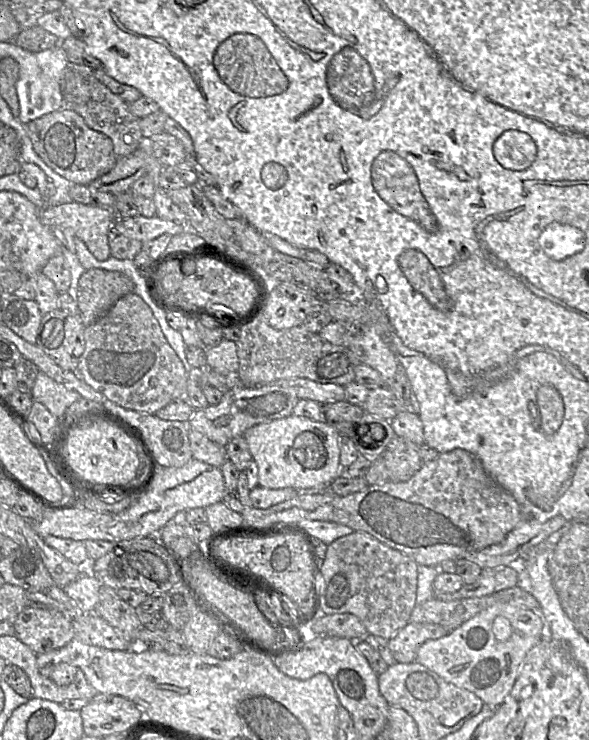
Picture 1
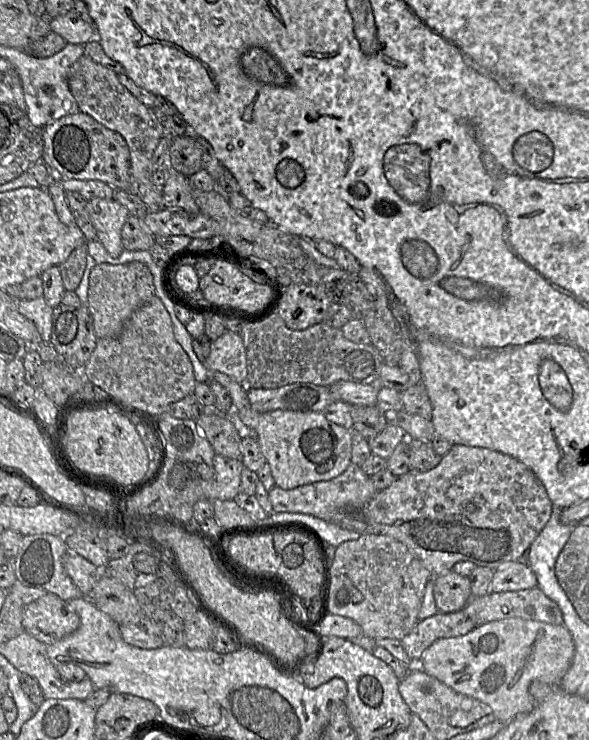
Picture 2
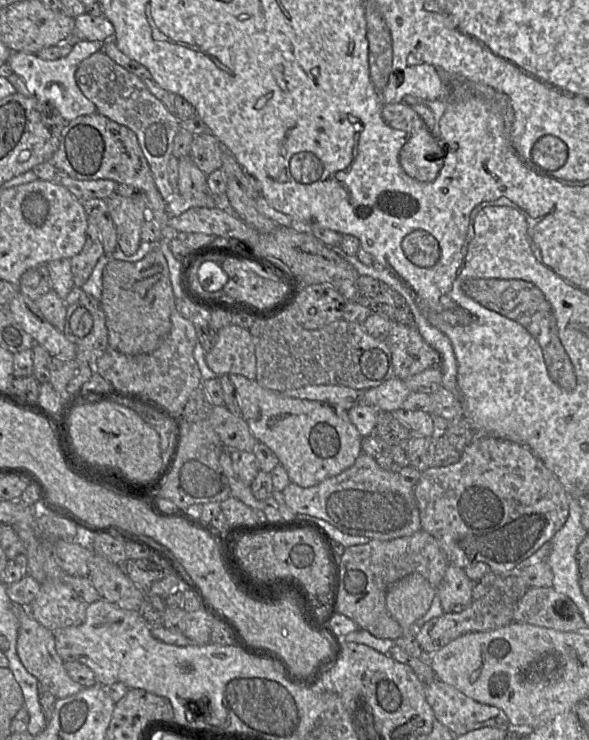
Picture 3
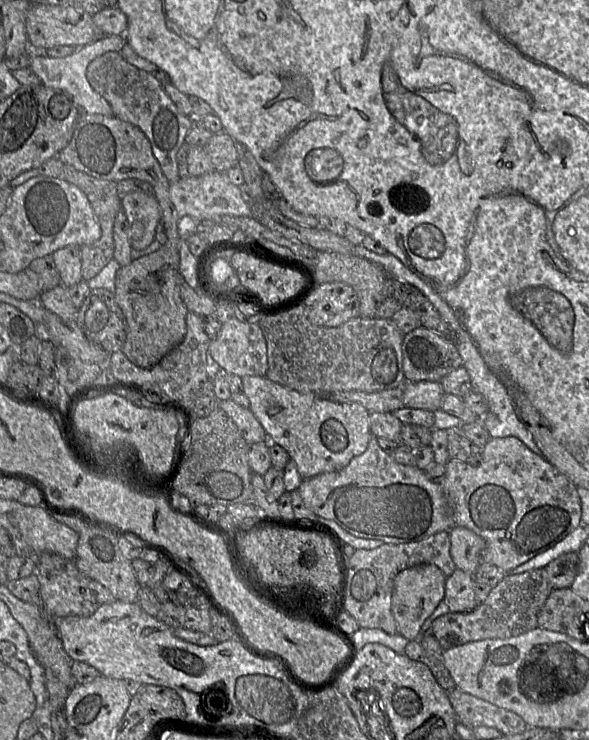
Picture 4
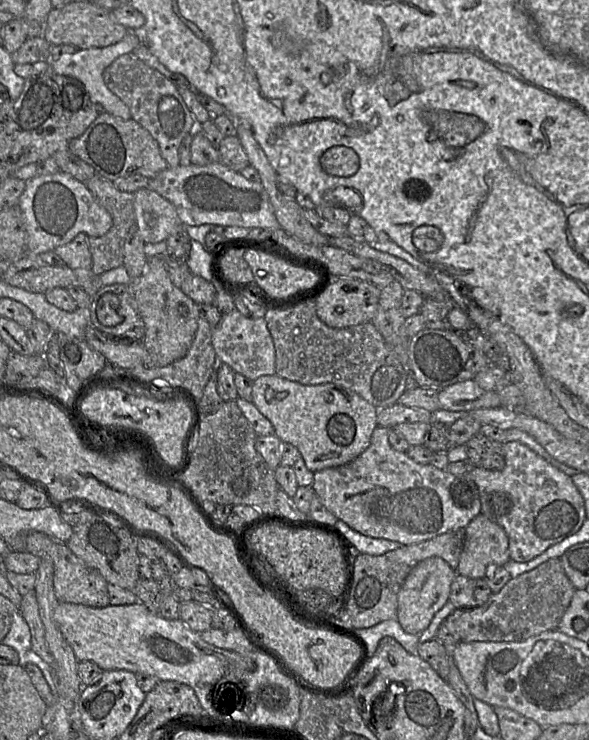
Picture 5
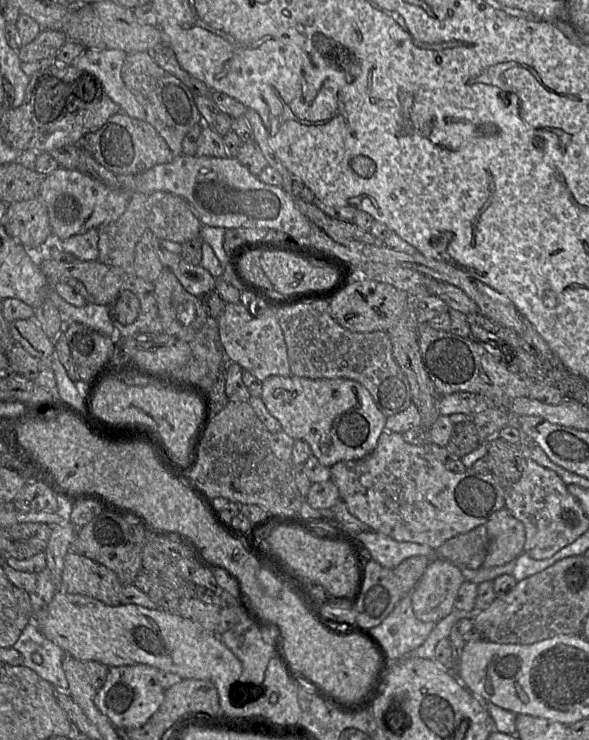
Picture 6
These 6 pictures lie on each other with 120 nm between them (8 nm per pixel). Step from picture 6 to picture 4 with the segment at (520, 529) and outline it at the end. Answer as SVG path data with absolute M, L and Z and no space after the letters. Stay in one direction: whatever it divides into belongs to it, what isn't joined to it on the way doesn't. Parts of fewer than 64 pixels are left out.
M455 526L449 531L450 555L456 568L471 575L481 565L485 541L472 530Z

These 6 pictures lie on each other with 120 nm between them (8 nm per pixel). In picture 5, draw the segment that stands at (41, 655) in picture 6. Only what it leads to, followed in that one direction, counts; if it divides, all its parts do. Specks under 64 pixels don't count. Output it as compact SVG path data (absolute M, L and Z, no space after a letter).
M19 608L13 614L11 628L8 634L3 639L2 644L14 648L19 655L19 664L25 667L27 663L36 665L47 683L49 684L56 702L56 685L54 683L54 670L47 663L45 663L32 649L31 649L31 634L27 623L24 621L19 612Z

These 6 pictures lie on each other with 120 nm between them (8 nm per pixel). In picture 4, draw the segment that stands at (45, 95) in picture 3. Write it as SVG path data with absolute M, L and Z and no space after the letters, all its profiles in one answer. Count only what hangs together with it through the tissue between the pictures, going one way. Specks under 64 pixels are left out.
M124 35L104 36L101 39L82 47L64 58L51 58L47 55L34 55L31 59L29 69L40 79L41 84L65 90L70 93L75 102L83 109L85 114L101 114L114 116L110 104L100 94L98 94L85 78L85 70L89 63L107 52L120 52L122 47L127 44Z

